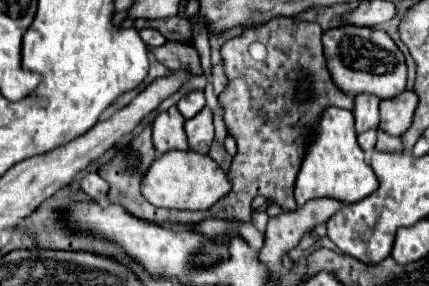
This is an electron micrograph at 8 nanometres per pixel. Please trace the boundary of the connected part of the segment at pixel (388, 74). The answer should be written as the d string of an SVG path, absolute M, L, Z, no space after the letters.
M343 25L323 33L325 59L331 77L347 95L371 93L379 99L391 99L399 95L407 85L407 63L395 41L379 29Z

